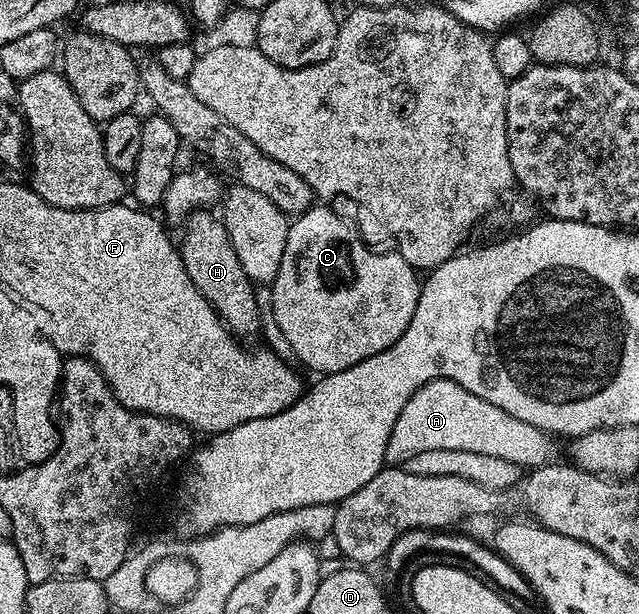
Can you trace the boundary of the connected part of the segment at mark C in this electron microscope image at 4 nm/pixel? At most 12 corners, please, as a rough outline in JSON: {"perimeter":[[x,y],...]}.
{"perimeter":[[331,209],[290,221],[269,287],[294,359],[393,346],[421,280]]}

